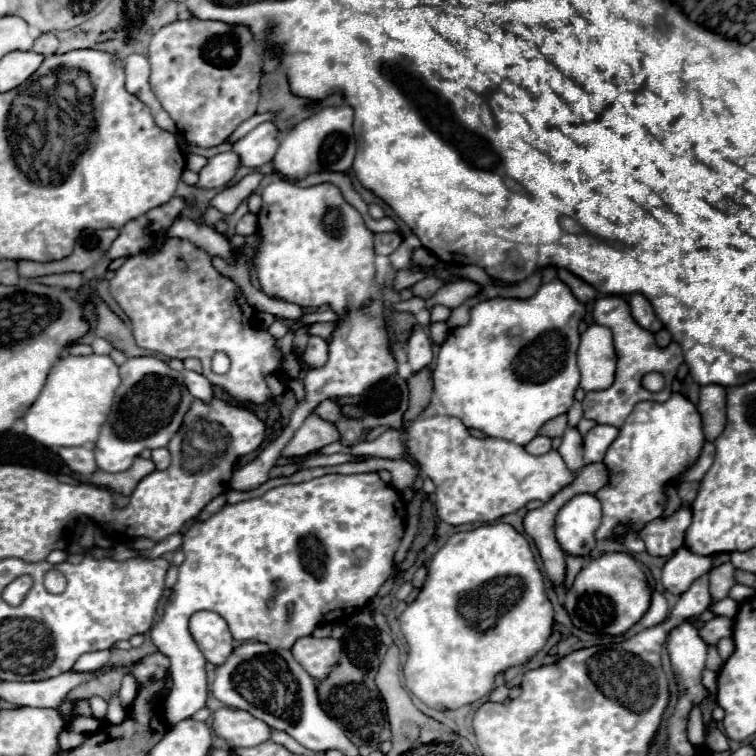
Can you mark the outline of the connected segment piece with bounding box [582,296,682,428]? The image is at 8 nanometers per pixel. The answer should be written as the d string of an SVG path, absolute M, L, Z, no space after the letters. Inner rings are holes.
M604 296L598 298L594 304L594 322L602 324L606 328L612 330L614 334L614 348L618 354L618 368L616 368L616 380L608 390L600 390L600 392L588 392L582 406L584 406L584 416L590 420L596 420L598 424L612 424L616 428L620 428L624 424L624 420L628 418L628 414L632 412L632 408L642 402L642 400L656 400L656 402L664 402L670 398L672 394L672 380L676 376L676 370L682 362L682 352L680 346L676 342L672 342L668 348L658 348L654 342L652 332L640 328L632 314L630 314L630 306L622 296ZM648 372L660 372L666 380L664 390L660 392L648 392L642 388L642 376Z

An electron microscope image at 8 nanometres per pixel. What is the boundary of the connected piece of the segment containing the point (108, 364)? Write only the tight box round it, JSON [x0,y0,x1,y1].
[20,354,120,446]

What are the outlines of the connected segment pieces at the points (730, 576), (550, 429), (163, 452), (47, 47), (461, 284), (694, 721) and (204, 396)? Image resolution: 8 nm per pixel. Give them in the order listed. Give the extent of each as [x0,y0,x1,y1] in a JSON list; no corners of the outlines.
[[710,562,734,602],[540,414,568,438],[152,448,170,470],[32,32,58,56],[426,280,480,310],[688,706,705,747],[184,370,214,400]]

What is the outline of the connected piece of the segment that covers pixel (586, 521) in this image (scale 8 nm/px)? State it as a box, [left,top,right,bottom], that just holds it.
[556,494,602,556]

